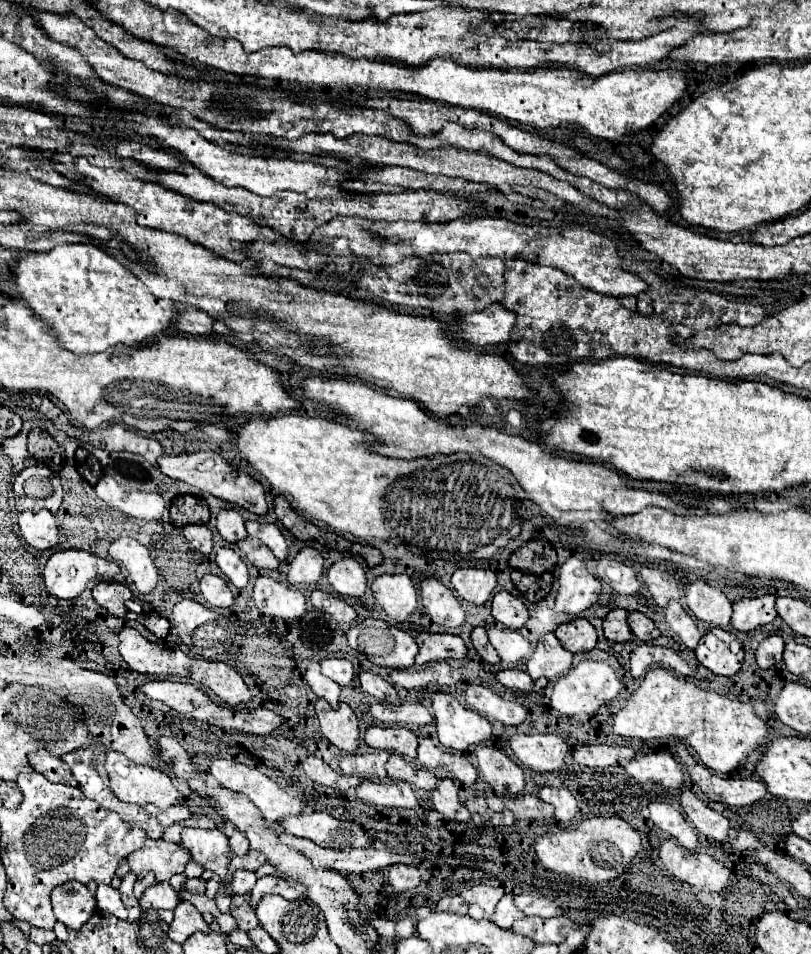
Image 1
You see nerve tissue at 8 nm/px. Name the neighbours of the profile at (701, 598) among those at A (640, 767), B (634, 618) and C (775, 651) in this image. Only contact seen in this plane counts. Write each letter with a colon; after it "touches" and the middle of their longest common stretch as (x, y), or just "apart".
A: apart
B: apart
C: apart

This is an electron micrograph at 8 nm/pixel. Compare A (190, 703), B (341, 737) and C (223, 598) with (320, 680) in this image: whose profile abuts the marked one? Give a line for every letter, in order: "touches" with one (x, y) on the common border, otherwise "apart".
A: apart
B: touches (330, 703)
C: apart

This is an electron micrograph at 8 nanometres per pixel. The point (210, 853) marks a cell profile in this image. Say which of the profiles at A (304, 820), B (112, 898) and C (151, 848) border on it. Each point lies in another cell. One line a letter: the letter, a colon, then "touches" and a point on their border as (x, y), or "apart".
A: apart
B: apart
C: touches (186, 850)

